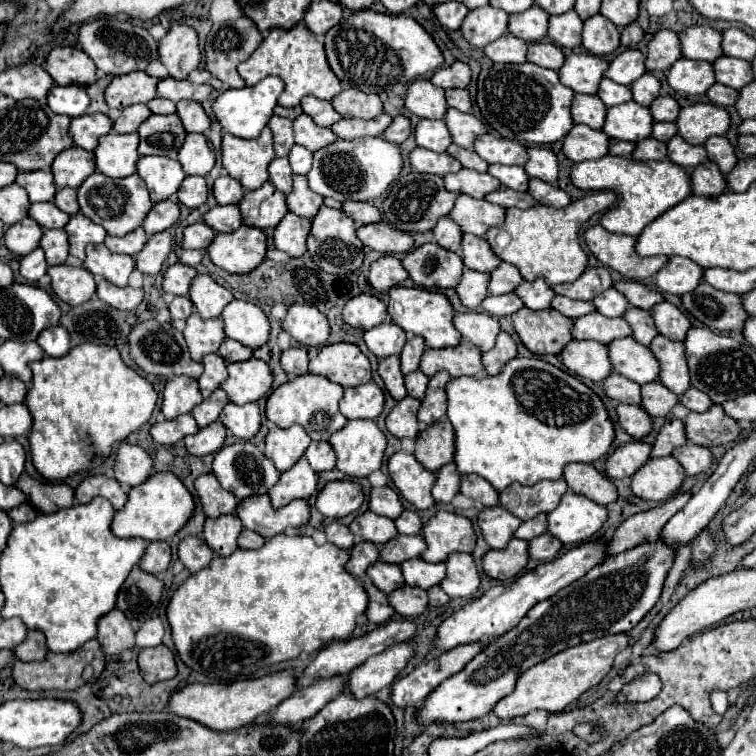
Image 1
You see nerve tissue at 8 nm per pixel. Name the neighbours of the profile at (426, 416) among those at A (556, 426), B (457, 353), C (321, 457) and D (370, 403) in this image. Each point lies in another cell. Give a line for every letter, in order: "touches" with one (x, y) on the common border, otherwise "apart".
A: touches (447, 398)
B: touches (442, 370)
C: apart
D: apart

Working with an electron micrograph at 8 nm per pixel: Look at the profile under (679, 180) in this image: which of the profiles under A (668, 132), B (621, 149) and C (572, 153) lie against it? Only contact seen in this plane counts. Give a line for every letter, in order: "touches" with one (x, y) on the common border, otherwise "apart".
A: apart
B: touches (619, 156)
C: touches (591, 159)

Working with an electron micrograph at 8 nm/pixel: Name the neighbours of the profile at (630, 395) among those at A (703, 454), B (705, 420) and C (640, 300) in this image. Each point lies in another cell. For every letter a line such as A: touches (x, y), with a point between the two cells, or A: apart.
A: apart
B: apart
C: apart

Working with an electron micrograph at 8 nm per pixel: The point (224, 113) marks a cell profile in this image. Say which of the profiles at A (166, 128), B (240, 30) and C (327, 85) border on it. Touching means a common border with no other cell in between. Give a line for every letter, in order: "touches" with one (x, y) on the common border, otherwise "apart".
A: apart
B: touches (236, 87)
C: touches (267, 77)

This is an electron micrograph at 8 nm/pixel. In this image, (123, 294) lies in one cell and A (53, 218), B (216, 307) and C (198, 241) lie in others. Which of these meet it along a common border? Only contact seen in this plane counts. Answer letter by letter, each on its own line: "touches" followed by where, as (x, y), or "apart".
A: apart
B: apart
C: apart

